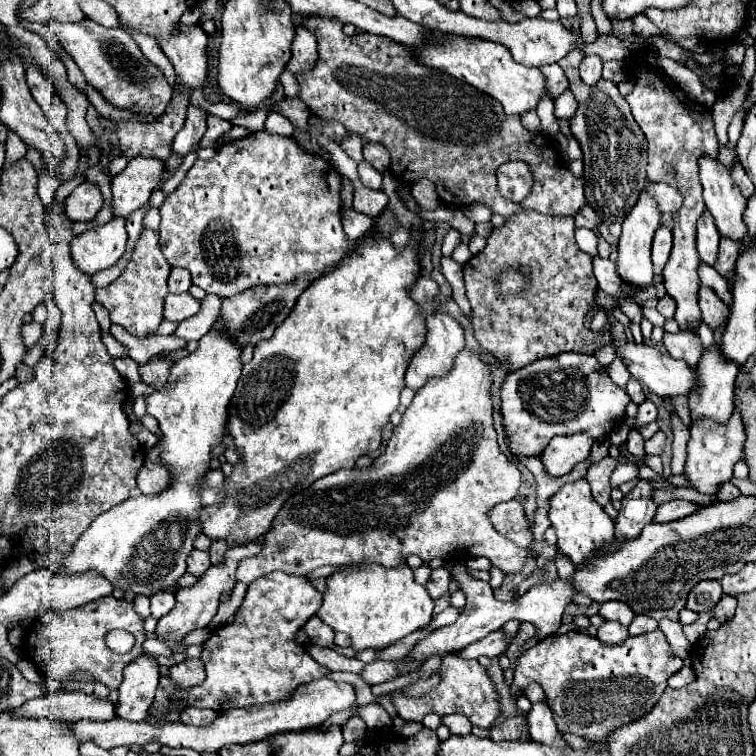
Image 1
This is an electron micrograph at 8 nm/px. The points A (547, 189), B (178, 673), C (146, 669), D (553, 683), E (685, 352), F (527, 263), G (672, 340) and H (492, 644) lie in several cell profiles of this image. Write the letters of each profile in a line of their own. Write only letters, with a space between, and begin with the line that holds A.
A
B
C
D
E G
F
H

